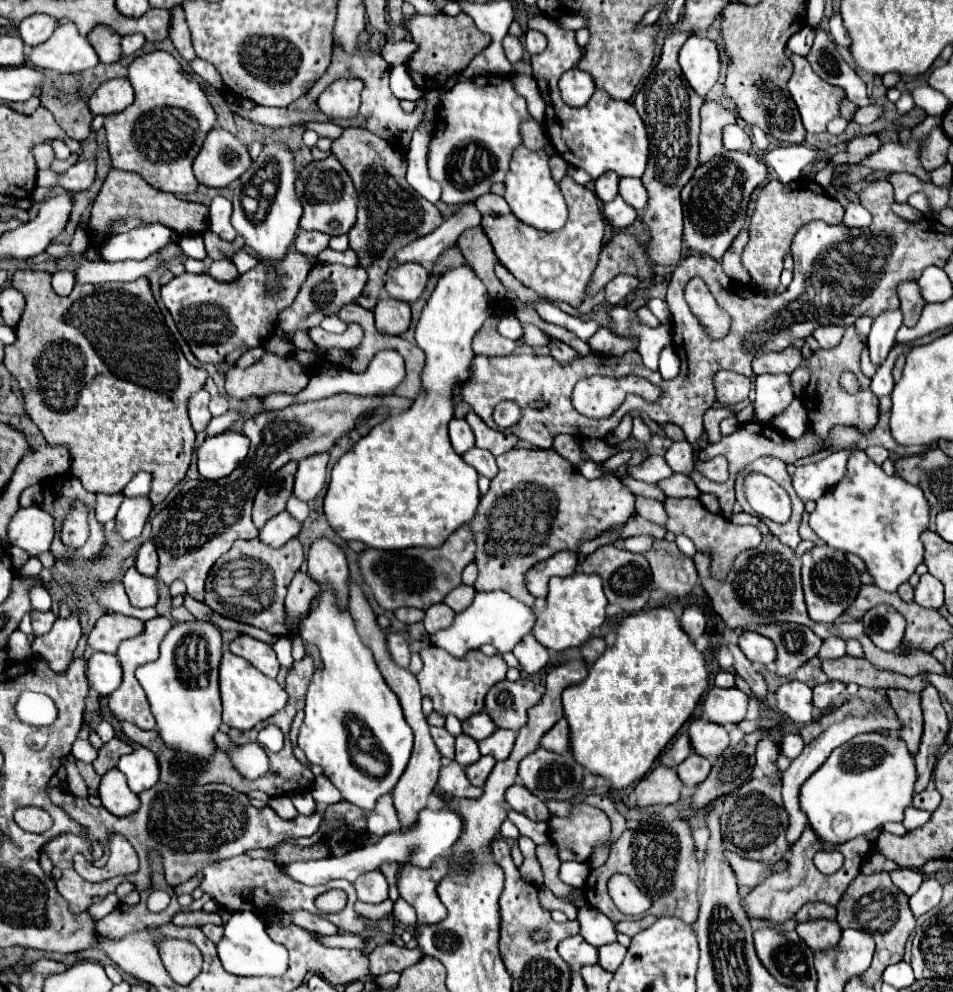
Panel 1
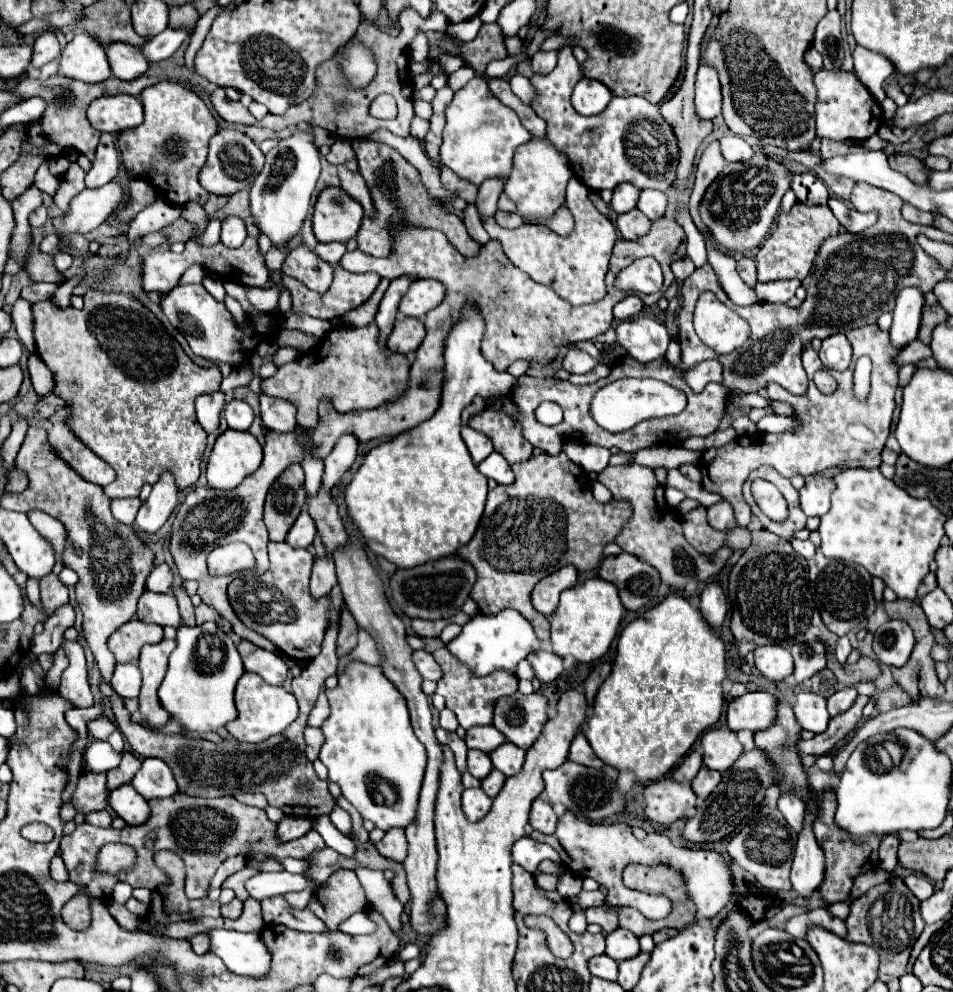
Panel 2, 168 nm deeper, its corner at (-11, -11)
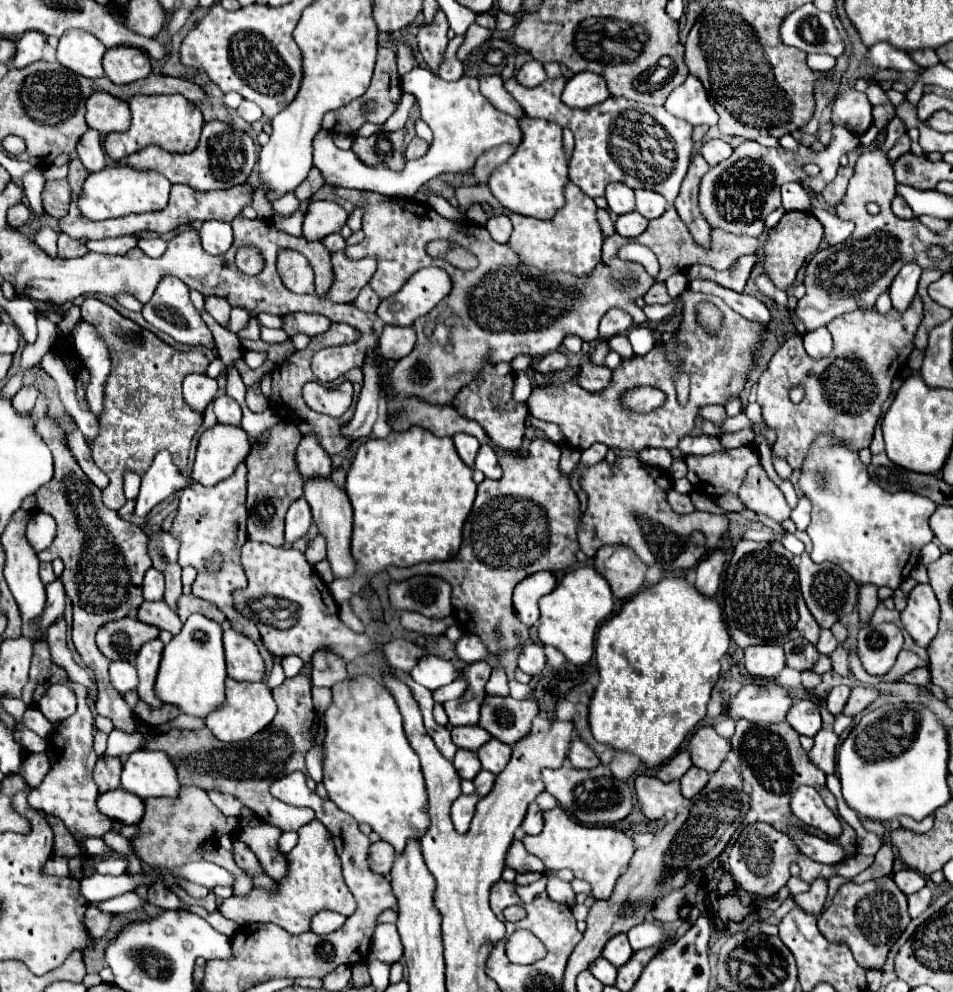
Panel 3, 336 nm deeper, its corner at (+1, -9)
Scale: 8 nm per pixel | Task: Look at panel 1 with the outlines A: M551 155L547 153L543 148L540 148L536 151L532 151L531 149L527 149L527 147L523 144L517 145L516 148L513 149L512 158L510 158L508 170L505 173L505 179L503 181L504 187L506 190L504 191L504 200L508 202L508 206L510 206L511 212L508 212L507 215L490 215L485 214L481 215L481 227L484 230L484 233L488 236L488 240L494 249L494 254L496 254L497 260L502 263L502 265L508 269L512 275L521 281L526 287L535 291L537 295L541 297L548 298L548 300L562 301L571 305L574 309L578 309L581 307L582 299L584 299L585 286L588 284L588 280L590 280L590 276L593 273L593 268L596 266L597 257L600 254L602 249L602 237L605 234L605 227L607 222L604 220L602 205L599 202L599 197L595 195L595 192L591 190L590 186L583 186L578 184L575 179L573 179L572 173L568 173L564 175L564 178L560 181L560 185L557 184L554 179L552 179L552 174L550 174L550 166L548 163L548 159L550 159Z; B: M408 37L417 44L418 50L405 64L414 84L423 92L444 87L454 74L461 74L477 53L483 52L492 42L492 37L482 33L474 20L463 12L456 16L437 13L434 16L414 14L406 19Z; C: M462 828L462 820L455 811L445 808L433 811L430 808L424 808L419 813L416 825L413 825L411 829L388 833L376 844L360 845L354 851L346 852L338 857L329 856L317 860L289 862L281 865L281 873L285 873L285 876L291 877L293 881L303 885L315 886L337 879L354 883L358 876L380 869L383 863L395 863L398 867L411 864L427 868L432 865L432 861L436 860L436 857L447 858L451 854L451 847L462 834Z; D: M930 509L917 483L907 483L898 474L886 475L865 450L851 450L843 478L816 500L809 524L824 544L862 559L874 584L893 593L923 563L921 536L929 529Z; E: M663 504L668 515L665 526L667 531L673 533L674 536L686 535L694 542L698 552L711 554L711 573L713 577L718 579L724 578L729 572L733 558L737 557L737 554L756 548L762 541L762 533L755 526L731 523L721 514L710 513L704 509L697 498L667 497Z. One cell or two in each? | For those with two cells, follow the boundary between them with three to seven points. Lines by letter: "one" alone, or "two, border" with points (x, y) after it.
A: two, border (560, 185), (567, 216), (558, 230), (536, 228), (510, 212)
B: one
C: one
D: one
E: one

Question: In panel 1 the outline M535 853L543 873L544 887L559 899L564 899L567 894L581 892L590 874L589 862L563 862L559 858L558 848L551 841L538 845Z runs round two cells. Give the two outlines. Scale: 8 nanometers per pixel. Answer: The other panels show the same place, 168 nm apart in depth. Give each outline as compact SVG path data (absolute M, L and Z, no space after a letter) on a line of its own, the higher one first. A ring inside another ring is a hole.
M551 841L540 844L536 847L535 853L543 873L544 887L550 889L559 899L564 899L567 894L581 892L581 888L568 886L560 879L559 871L562 860L559 858L556 845Z
M562 861L559 876L566 885L574 888L583 888L590 870L589 862Z

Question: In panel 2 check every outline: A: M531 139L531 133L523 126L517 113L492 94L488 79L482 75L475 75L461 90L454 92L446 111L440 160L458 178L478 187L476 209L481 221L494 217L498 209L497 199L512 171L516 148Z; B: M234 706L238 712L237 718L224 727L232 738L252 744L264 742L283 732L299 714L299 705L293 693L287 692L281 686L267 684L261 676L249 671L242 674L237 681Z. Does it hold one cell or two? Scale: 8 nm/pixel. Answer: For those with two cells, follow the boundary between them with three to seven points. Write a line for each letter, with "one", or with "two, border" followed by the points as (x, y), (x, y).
A: two, border (504, 182), (495, 176), (486, 179), (480, 187)
B: one

